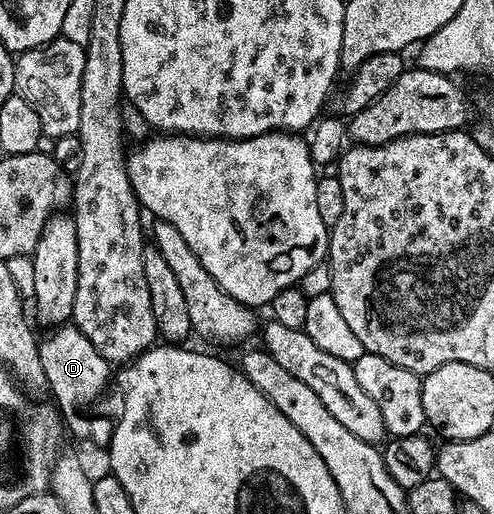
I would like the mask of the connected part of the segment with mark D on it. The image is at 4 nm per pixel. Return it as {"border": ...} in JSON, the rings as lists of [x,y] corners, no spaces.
{"border":[[[64,325],[48,330],[46,334],[47,336],[42,336],[39,344],[41,365],[47,378],[46,390],[51,391],[52,397],[55,398],[54,406],[61,412],[66,430],[68,427],[77,438],[88,439],[91,443],[110,444],[112,420],[107,420],[103,415],[82,415],[79,410],[89,406],[106,389],[111,371],[113,375],[112,364],[108,363],[105,357],[101,357],[97,349],[93,349],[93,341],[89,341],[89,337],[85,337],[79,327]]]}

